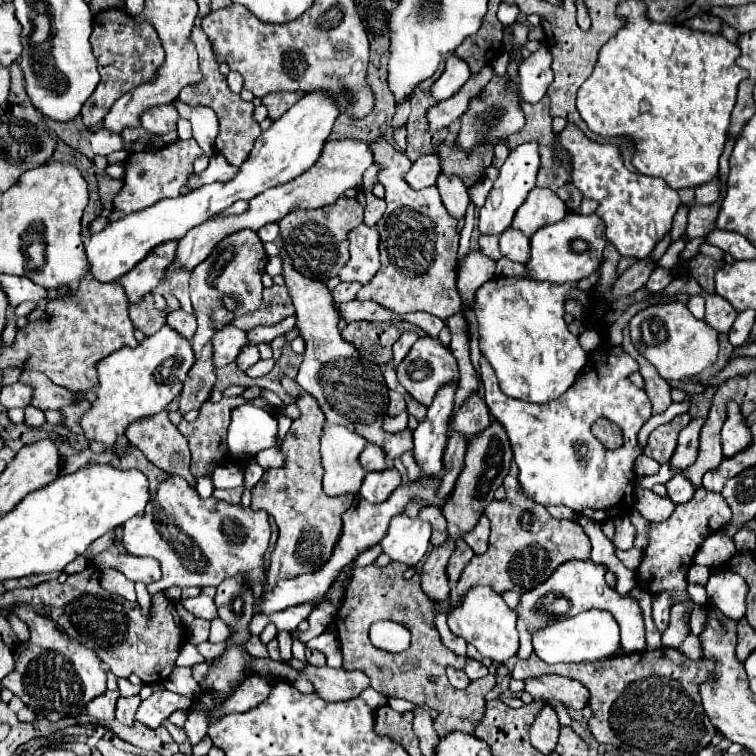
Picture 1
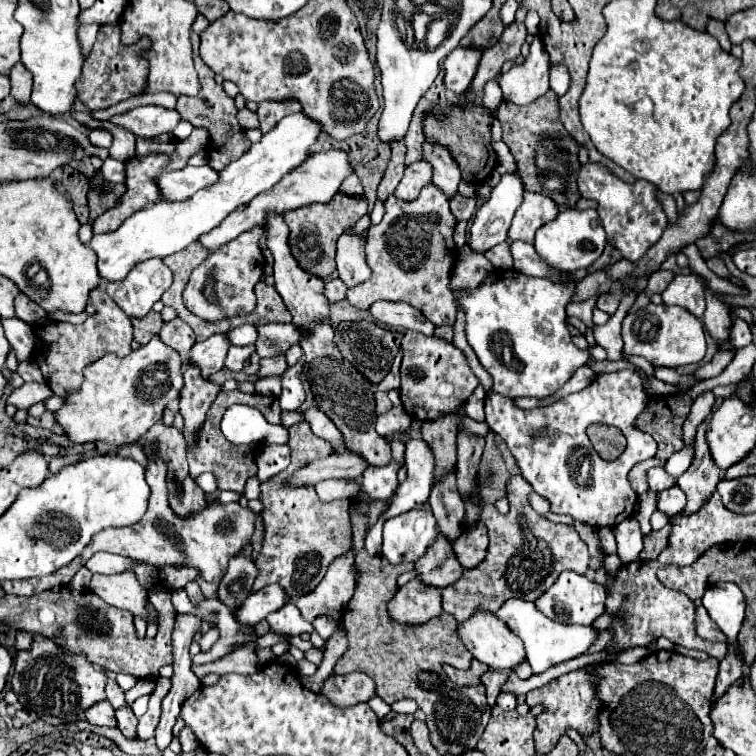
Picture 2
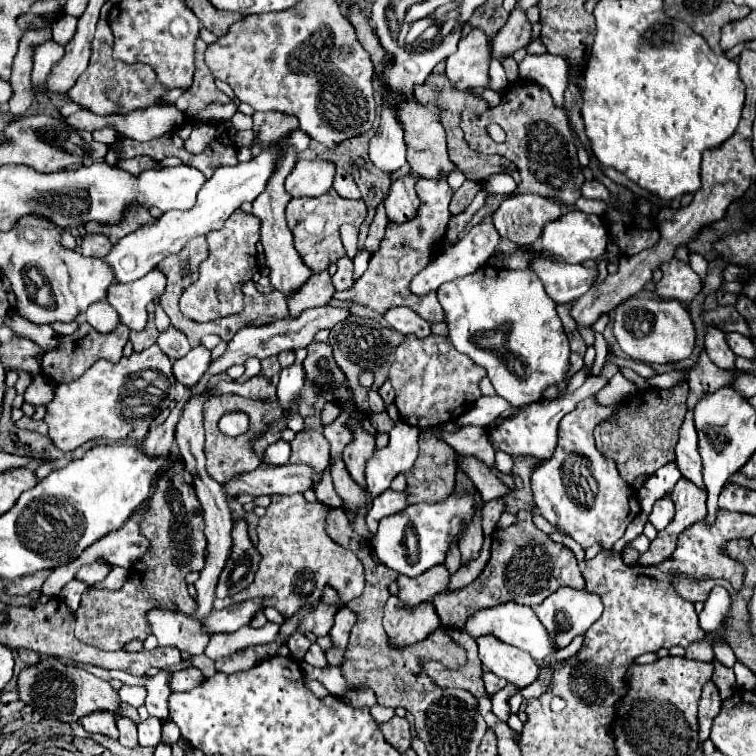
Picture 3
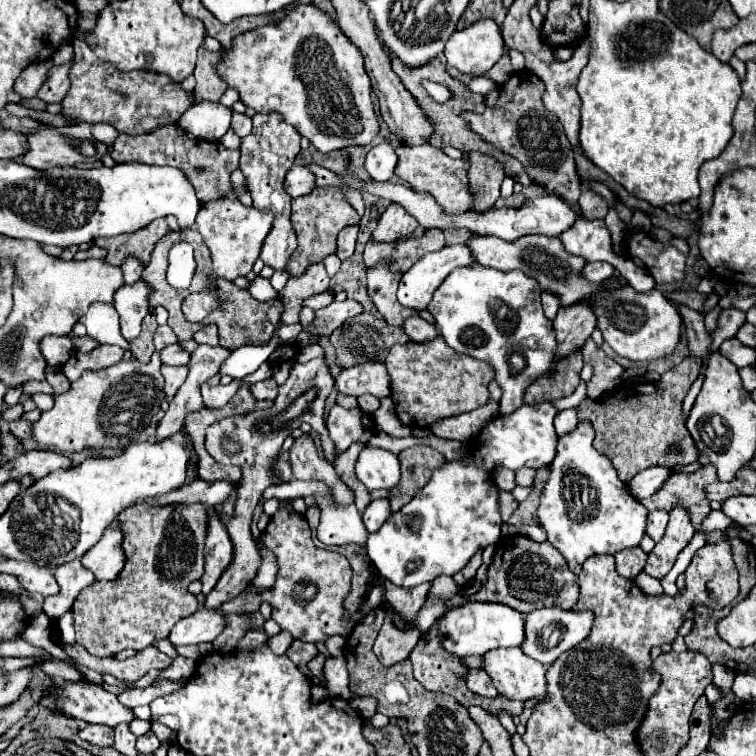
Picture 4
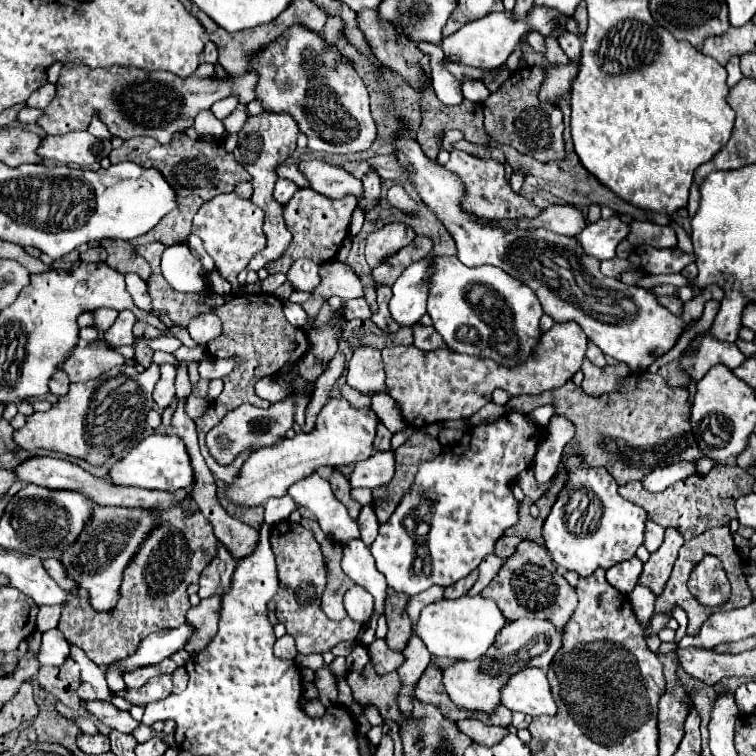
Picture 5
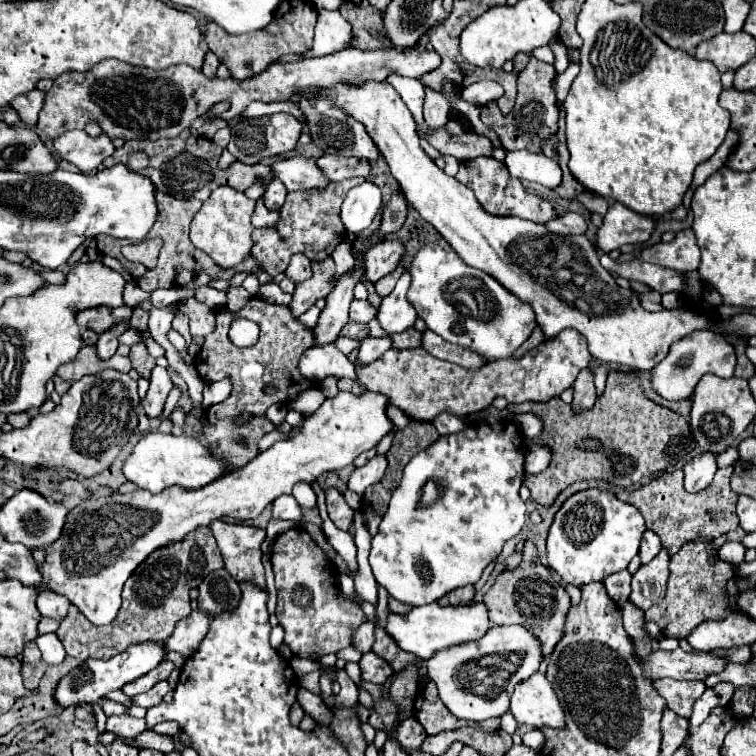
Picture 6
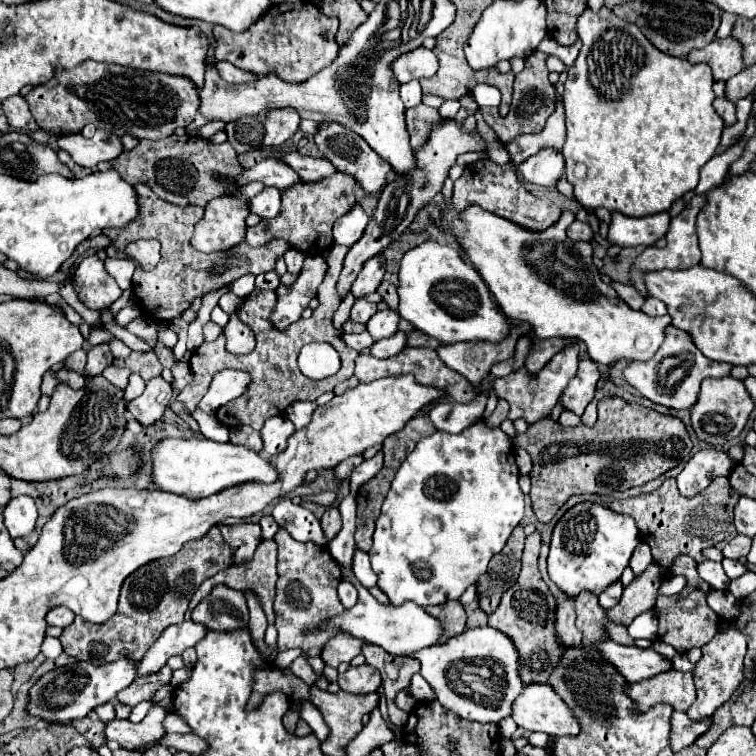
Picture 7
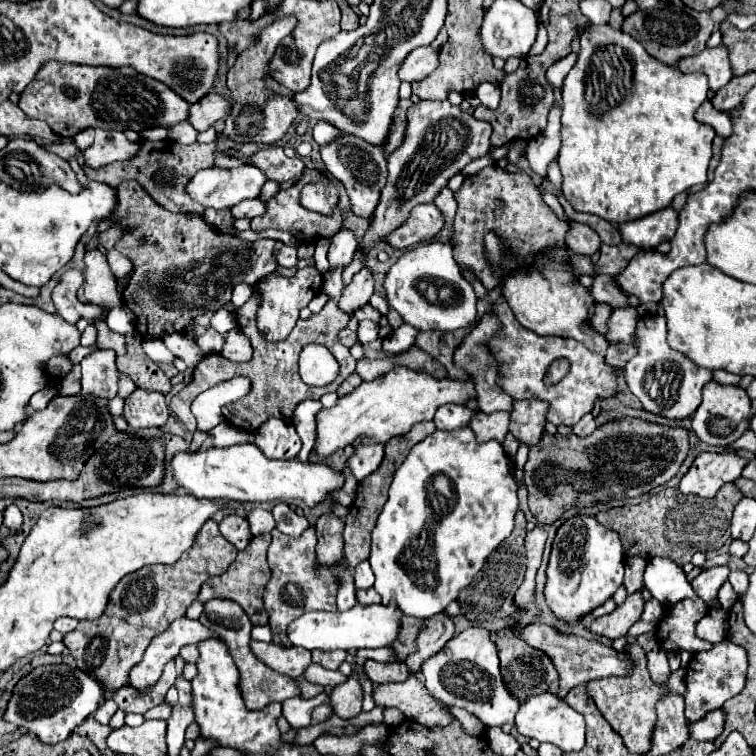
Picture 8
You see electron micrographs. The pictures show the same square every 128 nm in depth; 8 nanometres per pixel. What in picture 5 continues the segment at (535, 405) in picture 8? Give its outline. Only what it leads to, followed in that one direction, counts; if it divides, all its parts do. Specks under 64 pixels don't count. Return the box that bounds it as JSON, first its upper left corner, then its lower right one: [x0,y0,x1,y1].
[382,322,588,428]

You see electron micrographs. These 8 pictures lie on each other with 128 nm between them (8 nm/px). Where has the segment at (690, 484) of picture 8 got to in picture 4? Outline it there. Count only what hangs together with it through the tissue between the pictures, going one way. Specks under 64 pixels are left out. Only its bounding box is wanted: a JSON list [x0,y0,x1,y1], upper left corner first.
[628,466,674,498]

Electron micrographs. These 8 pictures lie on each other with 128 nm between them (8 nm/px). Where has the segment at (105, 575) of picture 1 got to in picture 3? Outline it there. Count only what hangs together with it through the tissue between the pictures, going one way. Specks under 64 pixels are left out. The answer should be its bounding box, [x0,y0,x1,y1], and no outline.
[96,494,364,656]

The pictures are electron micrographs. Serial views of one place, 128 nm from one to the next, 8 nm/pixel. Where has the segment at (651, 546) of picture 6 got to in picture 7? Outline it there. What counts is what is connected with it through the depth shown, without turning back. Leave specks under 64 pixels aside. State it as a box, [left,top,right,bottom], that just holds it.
[630,542,654,576]

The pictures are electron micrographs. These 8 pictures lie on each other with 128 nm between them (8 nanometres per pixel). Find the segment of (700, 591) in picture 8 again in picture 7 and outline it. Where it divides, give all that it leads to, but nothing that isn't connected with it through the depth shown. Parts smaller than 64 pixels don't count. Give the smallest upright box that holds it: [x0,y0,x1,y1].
[722,558,746,578]

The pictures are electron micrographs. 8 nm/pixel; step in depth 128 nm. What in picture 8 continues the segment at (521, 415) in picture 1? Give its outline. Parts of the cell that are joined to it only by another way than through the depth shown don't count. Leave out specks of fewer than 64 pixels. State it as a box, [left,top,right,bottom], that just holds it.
[544,516,624,624]

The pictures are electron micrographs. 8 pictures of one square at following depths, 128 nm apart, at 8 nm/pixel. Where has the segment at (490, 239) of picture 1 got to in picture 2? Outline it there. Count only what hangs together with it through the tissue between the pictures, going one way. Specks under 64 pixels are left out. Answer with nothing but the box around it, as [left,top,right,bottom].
[486,242,512,270]

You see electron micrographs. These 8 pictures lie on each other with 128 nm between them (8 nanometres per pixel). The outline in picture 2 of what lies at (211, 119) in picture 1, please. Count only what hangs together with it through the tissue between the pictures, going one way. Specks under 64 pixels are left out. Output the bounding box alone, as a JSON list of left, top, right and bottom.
[91,92,177,121]

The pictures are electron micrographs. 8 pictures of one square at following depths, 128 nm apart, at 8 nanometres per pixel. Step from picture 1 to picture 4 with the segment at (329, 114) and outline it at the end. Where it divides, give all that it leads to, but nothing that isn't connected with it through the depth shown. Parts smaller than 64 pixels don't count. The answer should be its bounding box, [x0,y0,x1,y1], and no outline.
[122,258,142,284]

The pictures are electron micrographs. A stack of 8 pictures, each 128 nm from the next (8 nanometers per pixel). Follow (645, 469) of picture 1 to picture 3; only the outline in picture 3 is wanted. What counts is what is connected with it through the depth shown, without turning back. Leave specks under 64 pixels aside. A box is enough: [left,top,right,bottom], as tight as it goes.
[638,462,682,514]

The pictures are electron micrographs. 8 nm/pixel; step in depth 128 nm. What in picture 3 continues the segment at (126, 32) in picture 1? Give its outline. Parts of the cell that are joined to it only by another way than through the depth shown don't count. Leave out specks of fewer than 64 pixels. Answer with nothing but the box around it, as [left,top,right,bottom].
[68,18,168,116]

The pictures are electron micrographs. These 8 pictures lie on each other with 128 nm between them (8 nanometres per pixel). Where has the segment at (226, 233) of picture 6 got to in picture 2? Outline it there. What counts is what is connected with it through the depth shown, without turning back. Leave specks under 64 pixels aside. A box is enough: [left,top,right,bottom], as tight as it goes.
[182,226,264,320]

